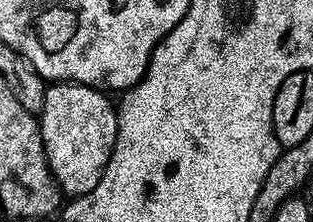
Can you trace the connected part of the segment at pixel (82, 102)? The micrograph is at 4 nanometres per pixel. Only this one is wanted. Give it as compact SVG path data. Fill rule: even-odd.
M55 82L45 87L45 99L39 115L41 139L53 179L56 180L62 195L69 198L78 198L91 192L91 188L95 188L95 184L103 180L103 172L107 168L117 139L117 106L114 99L112 102L108 96L110 97L104 89L84 86L78 82Z

